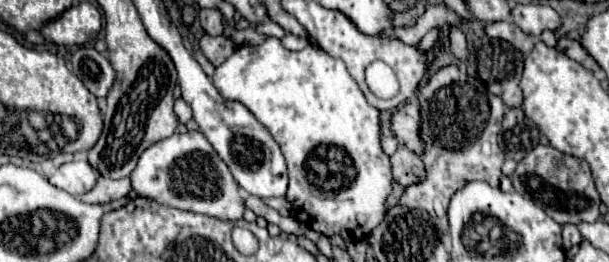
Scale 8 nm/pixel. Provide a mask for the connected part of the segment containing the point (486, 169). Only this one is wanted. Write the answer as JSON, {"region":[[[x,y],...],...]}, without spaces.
{"region":[[[448,65],[438,69],[428,79],[428,83],[418,89],[418,103],[420,103],[420,139],[424,143],[424,151],[420,153],[420,159],[426,165],[426,179],[418,181],[416,185],[408,185],[408,189],[404,189],[400,205],[410,209],[424,209],[432,217],[446,217],[450,197],[458,189],[462,189],[468,181],[480,179],[492,187],[498,187],[500,183],[504,151],[498,147],[498,131],[504,115],[504,101],[498,95],[490,93],[480,79],[476,81],[468,73],[460,71],[458,65]]]}

